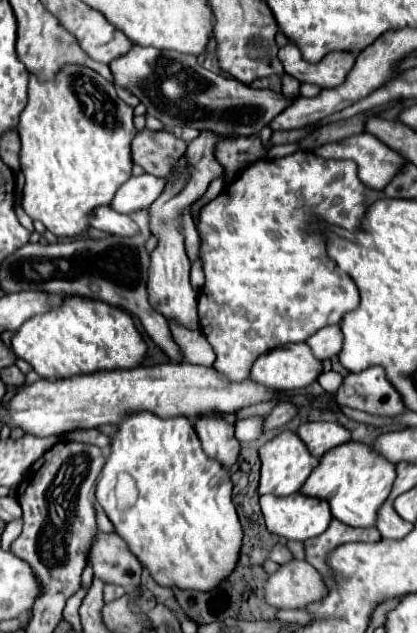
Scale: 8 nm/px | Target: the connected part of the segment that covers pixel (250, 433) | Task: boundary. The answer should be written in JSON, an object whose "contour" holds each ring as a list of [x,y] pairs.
{"contour":[[[248,416],[236,422],[236,438],[240,442],[250,442],[250,440],[258,440],[262,436],[262,428],[264,428],[264,418],[262,416]]]}

